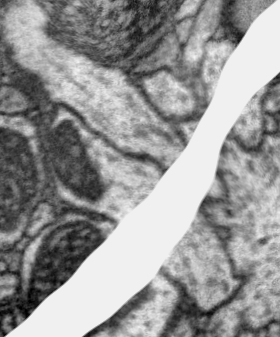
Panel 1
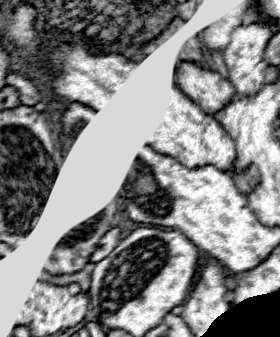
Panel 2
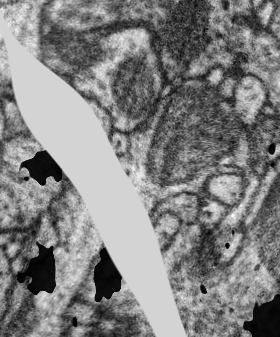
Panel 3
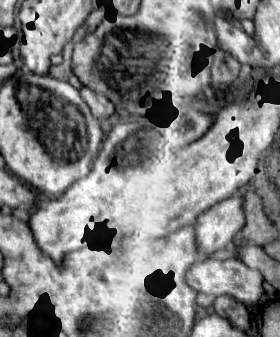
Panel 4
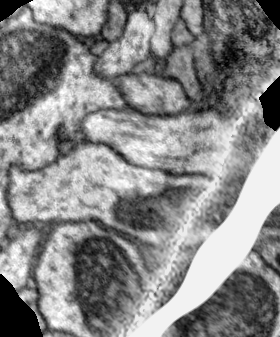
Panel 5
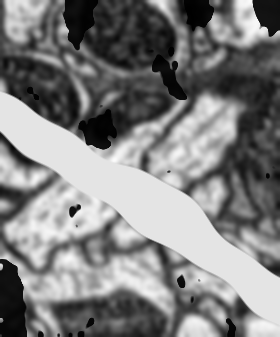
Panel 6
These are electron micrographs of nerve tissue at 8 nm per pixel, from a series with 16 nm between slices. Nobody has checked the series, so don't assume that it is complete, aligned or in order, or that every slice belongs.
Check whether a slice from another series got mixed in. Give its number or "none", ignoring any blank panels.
3

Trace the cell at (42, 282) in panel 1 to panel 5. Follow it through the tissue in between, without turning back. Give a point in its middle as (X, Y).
(88, 277)

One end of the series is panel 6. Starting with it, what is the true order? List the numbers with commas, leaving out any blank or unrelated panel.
6, 2, 5, 4, 1

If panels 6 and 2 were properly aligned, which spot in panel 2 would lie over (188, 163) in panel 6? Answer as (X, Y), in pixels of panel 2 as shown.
(193, 125)

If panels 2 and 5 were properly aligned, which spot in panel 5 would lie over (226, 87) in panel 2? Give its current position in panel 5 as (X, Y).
(129, 79)

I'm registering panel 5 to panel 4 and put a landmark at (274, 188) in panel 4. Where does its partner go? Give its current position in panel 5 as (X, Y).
(219, 84)

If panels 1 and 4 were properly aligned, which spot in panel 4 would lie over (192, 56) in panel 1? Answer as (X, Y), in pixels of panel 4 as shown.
(250, 256)

